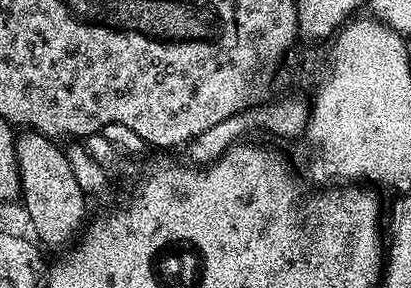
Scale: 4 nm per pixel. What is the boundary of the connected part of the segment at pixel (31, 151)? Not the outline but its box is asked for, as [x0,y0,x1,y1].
[16,130,87,249]

